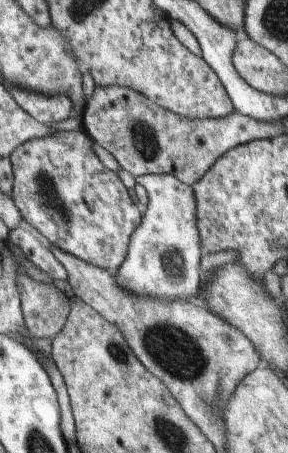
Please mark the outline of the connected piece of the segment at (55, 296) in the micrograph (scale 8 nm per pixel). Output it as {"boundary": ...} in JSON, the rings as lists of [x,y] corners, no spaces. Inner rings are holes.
{"boundary":[[[22,271],[16,275],[16,289],[28,333],[42,340],[53,338],[68,317],[69,298],[51,283],[36,283]]]}

